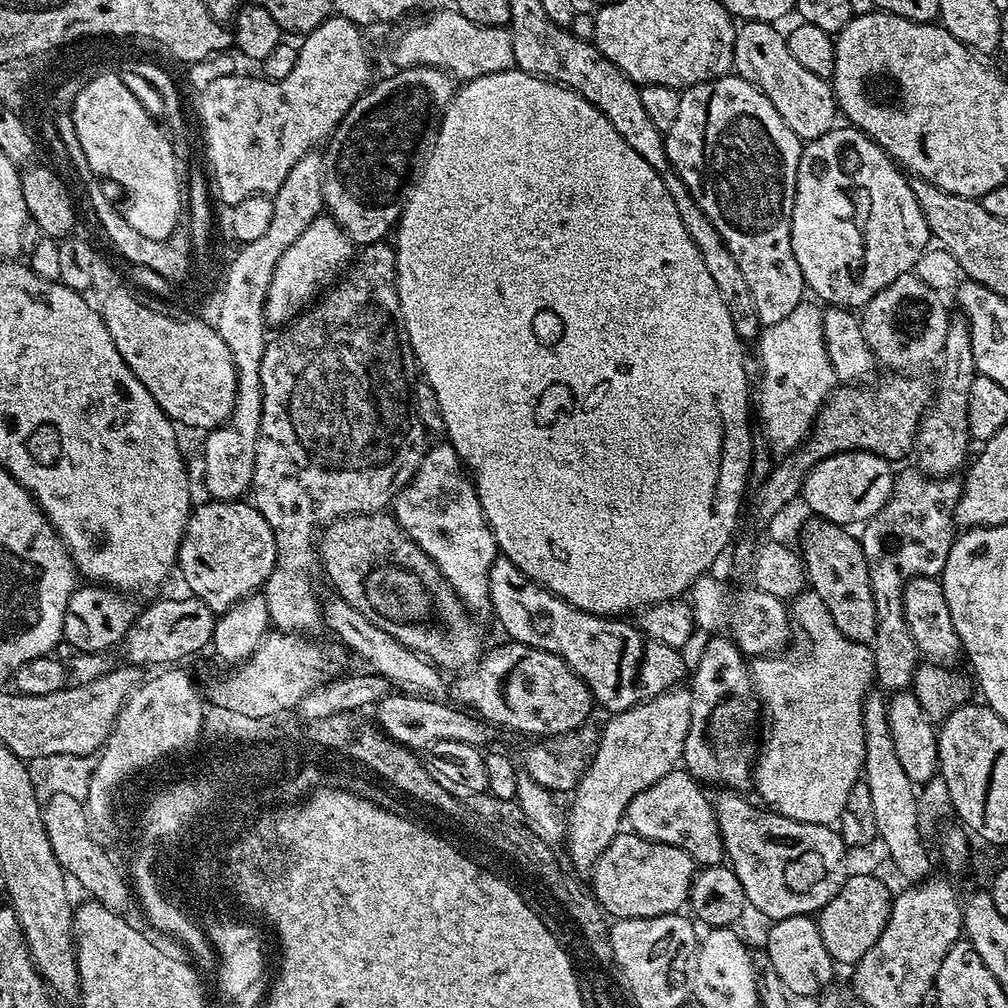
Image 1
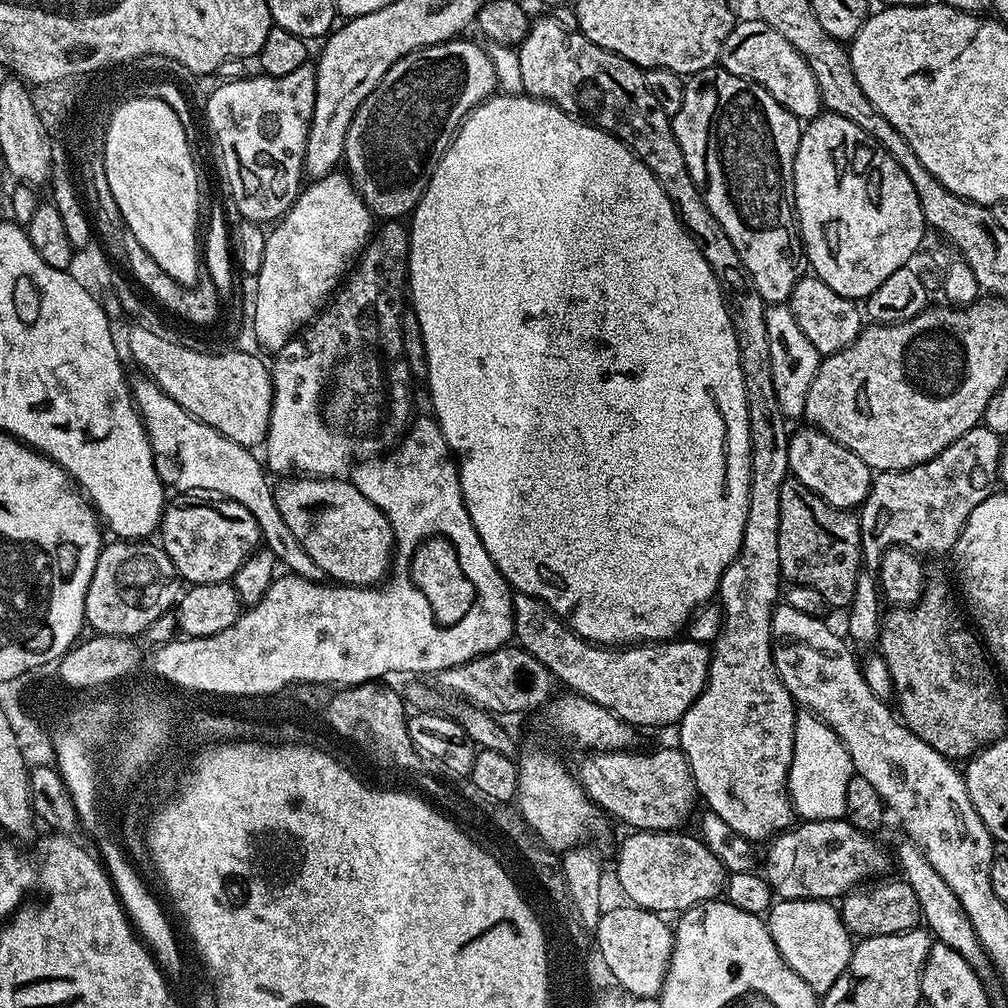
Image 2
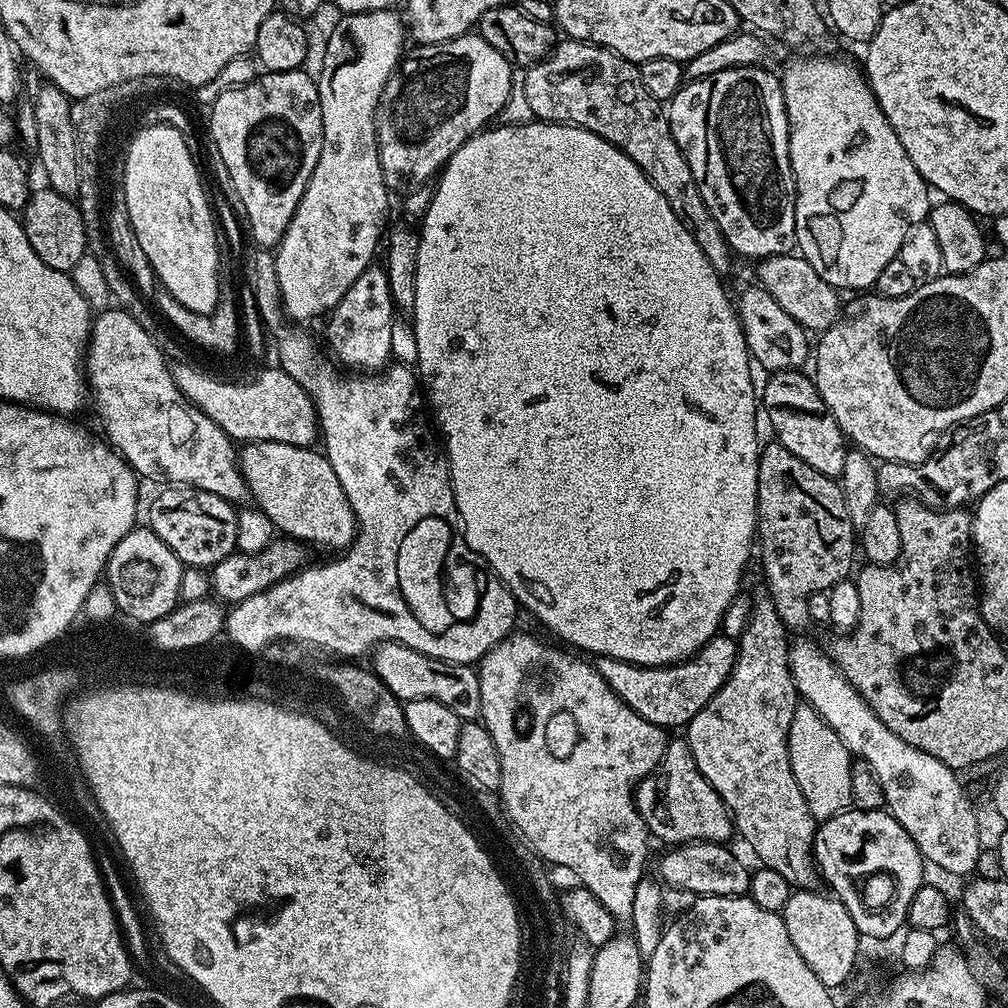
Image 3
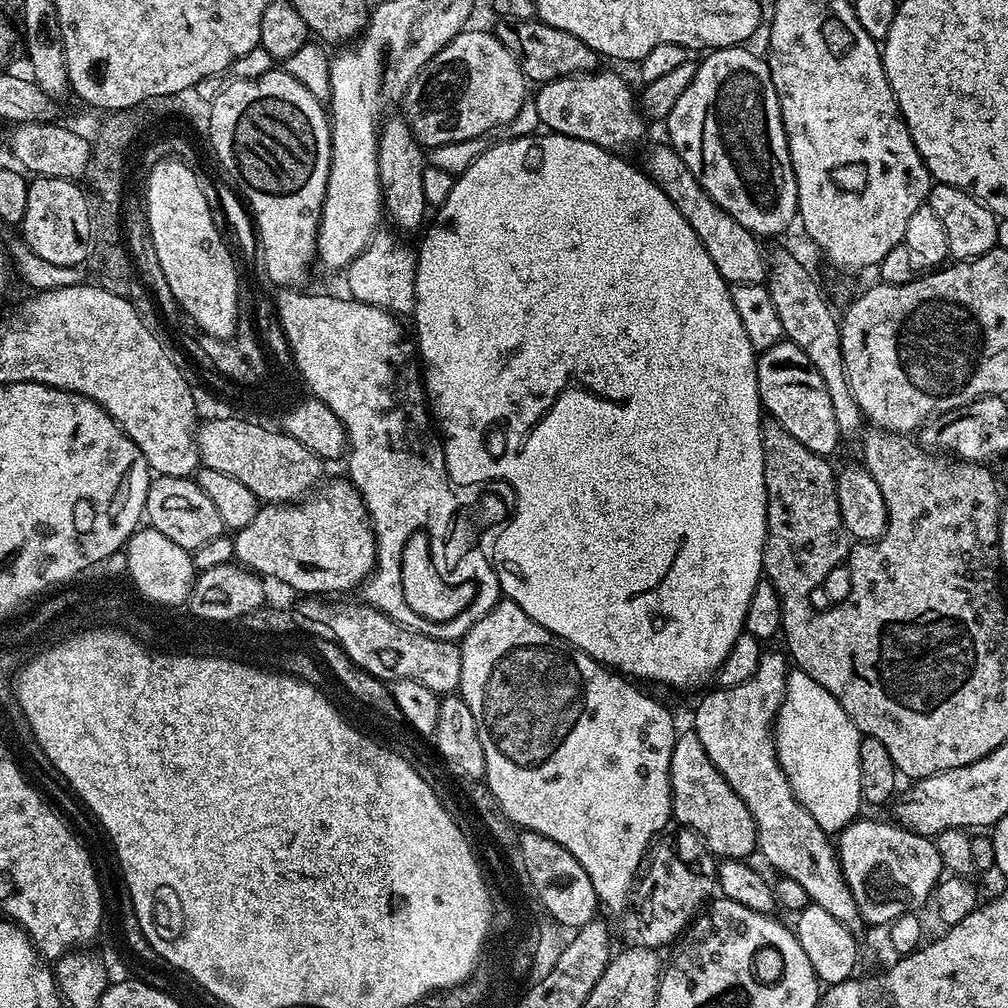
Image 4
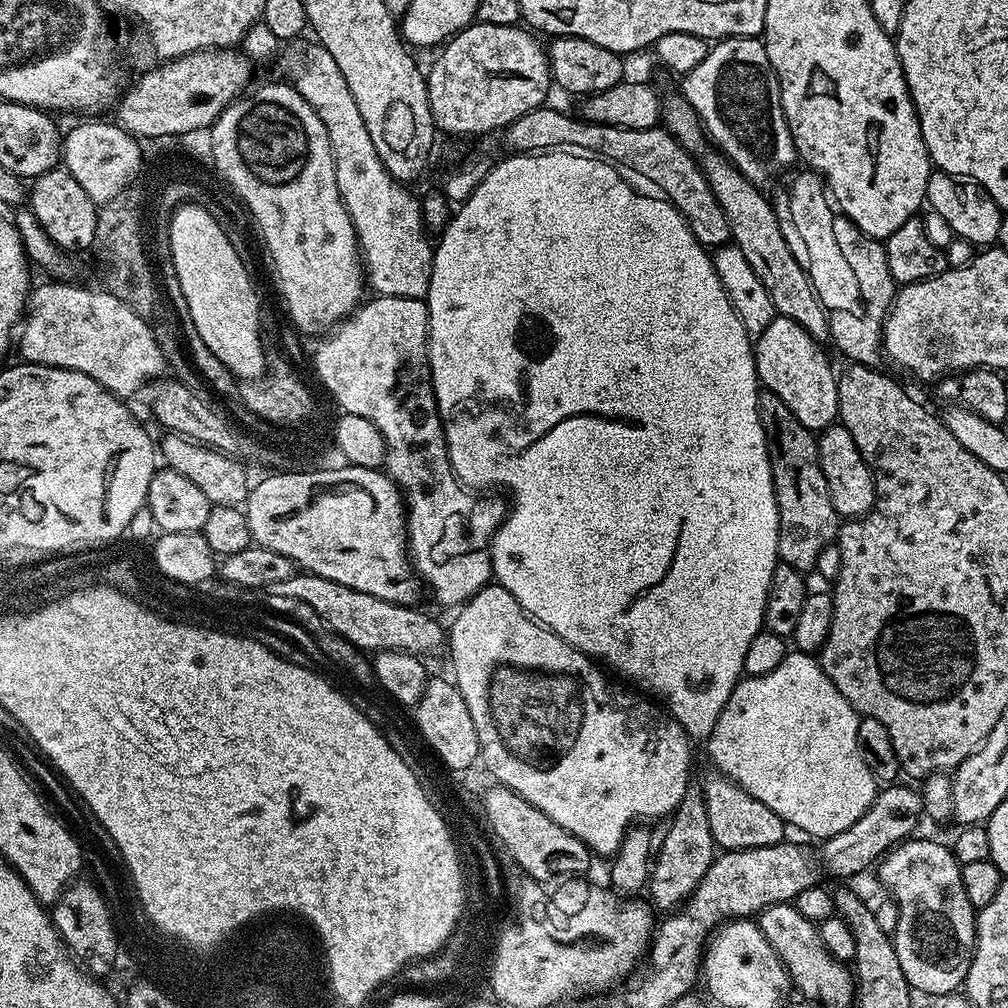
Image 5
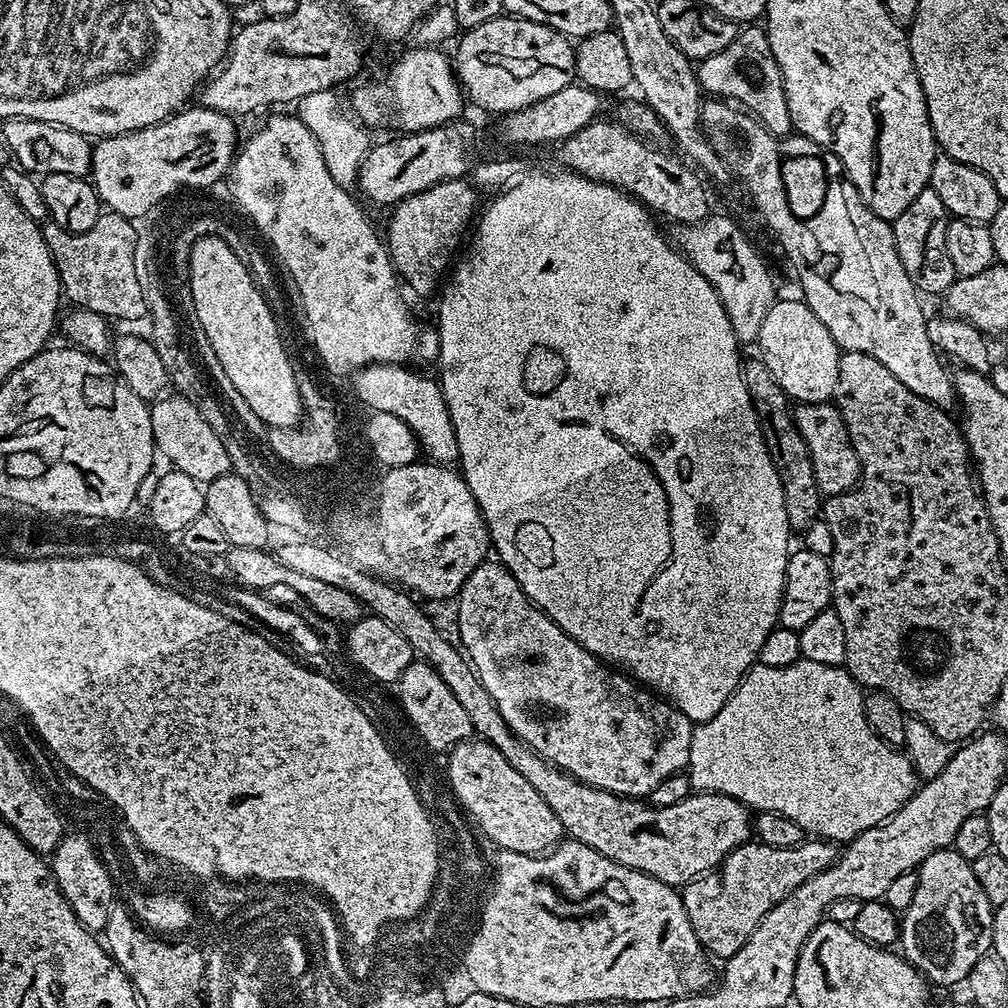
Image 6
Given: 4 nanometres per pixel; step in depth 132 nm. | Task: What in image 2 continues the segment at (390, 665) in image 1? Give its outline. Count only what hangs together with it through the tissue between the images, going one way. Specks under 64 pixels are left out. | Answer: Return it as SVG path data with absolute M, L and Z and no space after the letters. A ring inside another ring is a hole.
M150 378L140 379L144 380L133 379L130 387L136 408L140 411L152 453L161 461L172 460L172 464L160 462L156 466L158 478L163 482L165 489L172 491L173 488L176 491L173 493L176 494L211 494L213 497L233 500L242 506L246 506L246 510L250 510L250 514L254 514L254 522L258 522L263 547L269 548L276 555L277 561L283 567L284 564L288 567L285 569L291 575L317 582L323 581L325 574L318 566L318 562L314 562L314 558L310 558L310 554L306 554L306 550L302 550L302 542L298 542L298 538L294 538L294 533L290 531L290 526L286 526L286 521L282 518L282 514L276 505L273 485L271 483L268 485L269 473L262 467L257 453L255 456L252 453L255 451L251 447L226 438L221 432L211 428L209 424L203 424L198 418L191 416L181 404L174 402L174 398L166 395Z

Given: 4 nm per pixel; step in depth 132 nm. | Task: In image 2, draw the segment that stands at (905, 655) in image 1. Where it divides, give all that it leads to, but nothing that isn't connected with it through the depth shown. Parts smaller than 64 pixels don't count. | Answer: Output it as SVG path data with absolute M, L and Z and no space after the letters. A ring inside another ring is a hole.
M977 426L962 434L962 438L946 446L934 458L918 466L901 472L876 472L868 496L858 509L863 563L869 569L879 569L882 554L888 548L907 548L908 551L917 554L929 552L932 556L940 556L943 552L951 553L953 546L958 542L960 531L964 529L966 518L970 518L978 502L982 502L990 495L990 489L993 487L991 484L997 483L1000 474L1001 447L1001 437L994 435L989 428Z

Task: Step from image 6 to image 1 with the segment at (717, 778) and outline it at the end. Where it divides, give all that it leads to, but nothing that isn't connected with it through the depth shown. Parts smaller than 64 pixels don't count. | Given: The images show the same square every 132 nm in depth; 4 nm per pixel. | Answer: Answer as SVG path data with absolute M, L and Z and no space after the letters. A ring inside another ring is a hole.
M805 590L800 593L798 597L791 601L790 613L791 623L794 625L798 636L800 632L800 648L804 651L804 656L788 656L789 654L762 656L753 659L750 664L752 690L755 699L762 705L763 711L764 708L768 711L769 720L768 741L764 744L764 753L761 756L759 753L754 764L754 789L756 788L757 794L765 800L763 803L780 816L794 818L798 822L832 826L839 821L842 810L846 806L846 797L850 794L850 790L855 786L856 781L861 779L864 770L863 704L864 697L874 684L874 675L876 673L874 658L872 657L871 647L867 643L847 640L842 634L842 630L838 630L838 626L834 626L834 618L830 618L830 610L826 610L826 602L822 602L822 598L818 598L816 592Z

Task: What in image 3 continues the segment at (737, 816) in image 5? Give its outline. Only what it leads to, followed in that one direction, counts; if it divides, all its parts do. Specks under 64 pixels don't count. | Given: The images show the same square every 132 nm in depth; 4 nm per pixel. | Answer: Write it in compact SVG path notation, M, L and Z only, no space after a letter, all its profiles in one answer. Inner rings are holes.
M669 739L660 764L636 785L634 795L636 809L638 814L642 814L644 825L655 839L657 836L665 840L665 845L725 843L734 834L728 807L714 786L706 782L702 770L698 770L698 762L694 762L687 739Z

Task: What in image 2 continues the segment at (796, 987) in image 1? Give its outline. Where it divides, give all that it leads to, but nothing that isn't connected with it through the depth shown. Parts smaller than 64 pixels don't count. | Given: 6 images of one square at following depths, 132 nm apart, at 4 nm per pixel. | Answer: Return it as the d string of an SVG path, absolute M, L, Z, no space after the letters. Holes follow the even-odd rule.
M777 899L766 913L766 923L778 954L818 994L826 993L846 970L852 957L854 937L842 922L840 909L830 900L781 900Z

